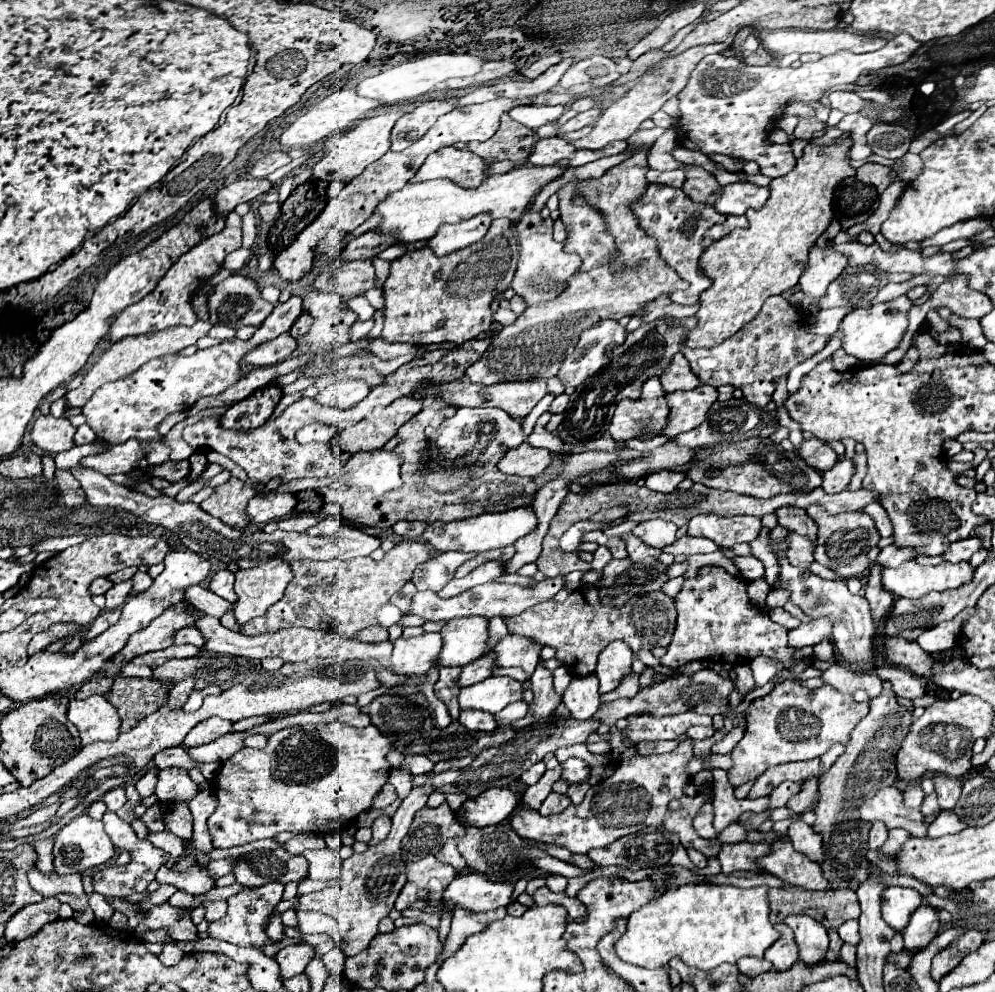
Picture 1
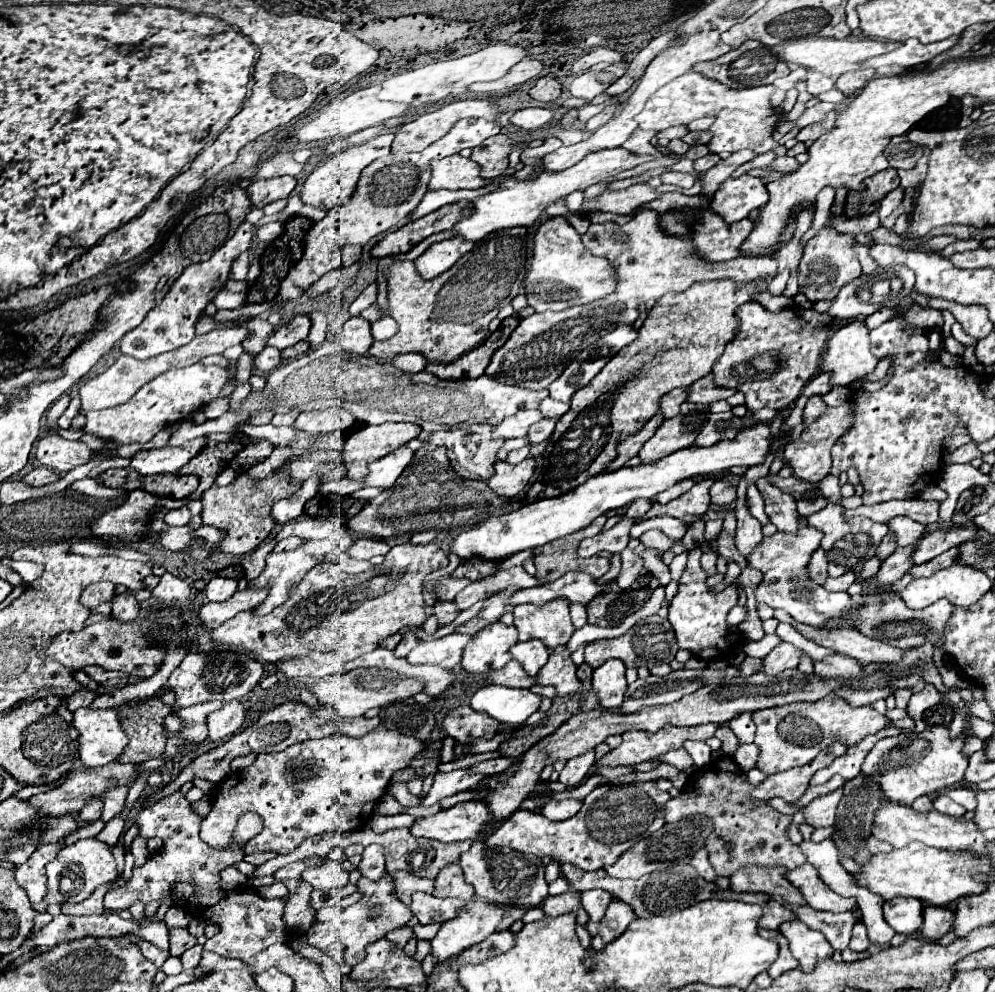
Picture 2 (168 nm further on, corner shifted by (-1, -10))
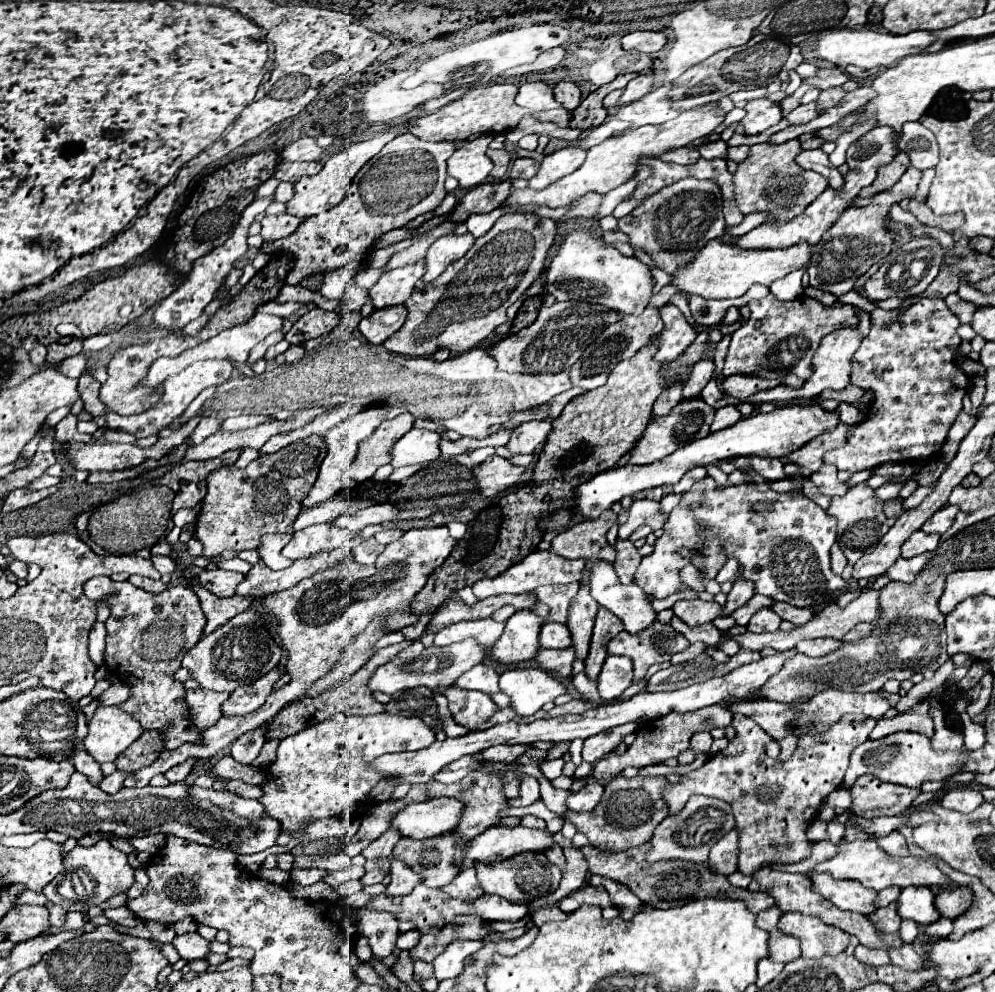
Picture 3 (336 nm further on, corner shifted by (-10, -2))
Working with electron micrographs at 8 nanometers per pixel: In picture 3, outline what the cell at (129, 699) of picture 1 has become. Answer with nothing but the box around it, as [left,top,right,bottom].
[115,731,163,773]

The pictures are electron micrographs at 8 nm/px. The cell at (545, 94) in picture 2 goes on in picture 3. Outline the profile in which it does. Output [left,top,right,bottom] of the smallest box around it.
[553,81,581,113]

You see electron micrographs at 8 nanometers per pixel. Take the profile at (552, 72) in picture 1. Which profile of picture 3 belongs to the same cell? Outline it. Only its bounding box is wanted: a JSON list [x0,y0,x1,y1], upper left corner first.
[621,31,667,53]

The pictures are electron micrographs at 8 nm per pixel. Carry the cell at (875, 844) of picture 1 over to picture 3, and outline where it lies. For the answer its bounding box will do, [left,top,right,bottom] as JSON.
[877,831,909,855]

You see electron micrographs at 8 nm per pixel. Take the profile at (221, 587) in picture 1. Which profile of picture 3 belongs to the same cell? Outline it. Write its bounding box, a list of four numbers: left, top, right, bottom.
[199,569,243,597]

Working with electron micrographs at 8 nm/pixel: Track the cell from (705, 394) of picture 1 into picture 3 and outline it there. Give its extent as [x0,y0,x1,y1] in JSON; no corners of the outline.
[629,399,715,465]

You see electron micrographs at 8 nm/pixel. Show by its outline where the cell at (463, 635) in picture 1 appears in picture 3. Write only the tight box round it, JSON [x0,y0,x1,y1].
[491,609,543,665]

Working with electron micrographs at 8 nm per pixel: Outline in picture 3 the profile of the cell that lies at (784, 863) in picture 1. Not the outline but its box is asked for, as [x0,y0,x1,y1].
[813,873,877,915]

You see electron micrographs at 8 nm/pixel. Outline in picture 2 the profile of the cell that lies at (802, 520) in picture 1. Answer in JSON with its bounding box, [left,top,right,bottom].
[756,477,800,533]

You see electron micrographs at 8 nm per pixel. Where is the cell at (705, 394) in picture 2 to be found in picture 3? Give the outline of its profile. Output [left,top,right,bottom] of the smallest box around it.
[721,375,777,399]

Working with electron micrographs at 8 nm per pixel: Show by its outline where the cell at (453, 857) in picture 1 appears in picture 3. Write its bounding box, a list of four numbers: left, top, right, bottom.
[443,869,483,901]

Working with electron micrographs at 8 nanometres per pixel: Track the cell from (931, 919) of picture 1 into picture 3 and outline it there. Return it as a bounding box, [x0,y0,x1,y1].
[935,887,973,919]

